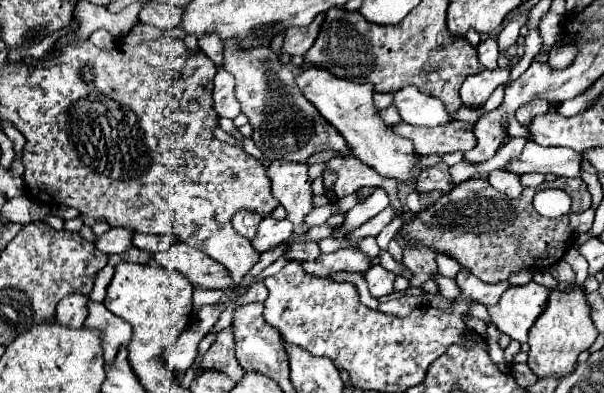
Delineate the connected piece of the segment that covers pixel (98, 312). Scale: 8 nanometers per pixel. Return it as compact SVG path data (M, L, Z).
M89 299L87 311L89 311L89 315L85 319L85 325L91 327L91 329L101 331L105 361L111 363L117 349L131 339L131 327L129 327L127 321L113 315L103 303L97 303L97 301Z

